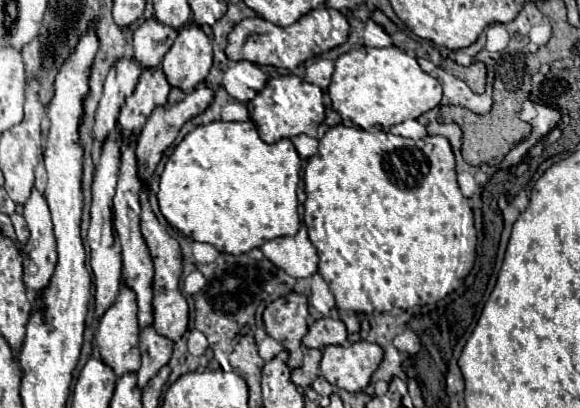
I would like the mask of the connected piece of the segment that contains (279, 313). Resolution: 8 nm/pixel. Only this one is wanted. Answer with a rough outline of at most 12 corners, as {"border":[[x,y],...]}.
{"border":[[295,292],[263,312],[267,334],[303,364],[307,298]]}

